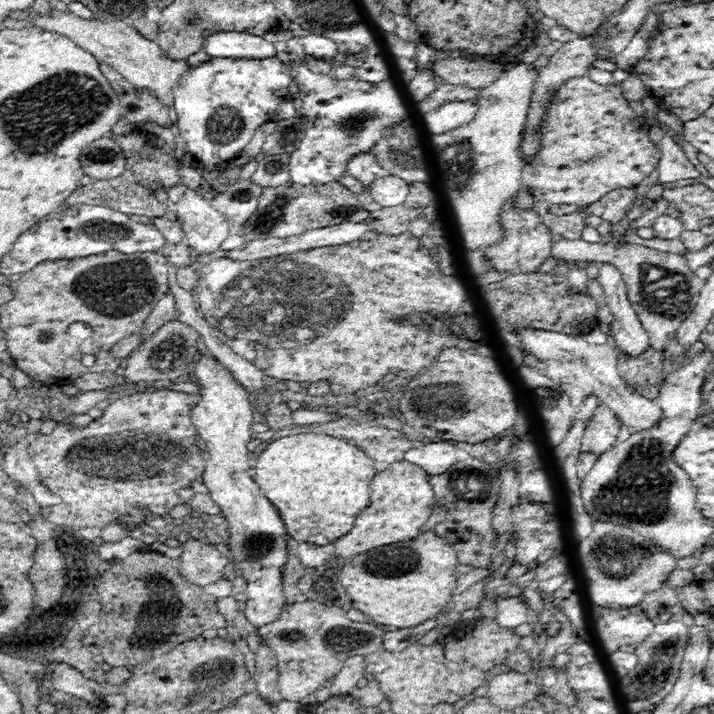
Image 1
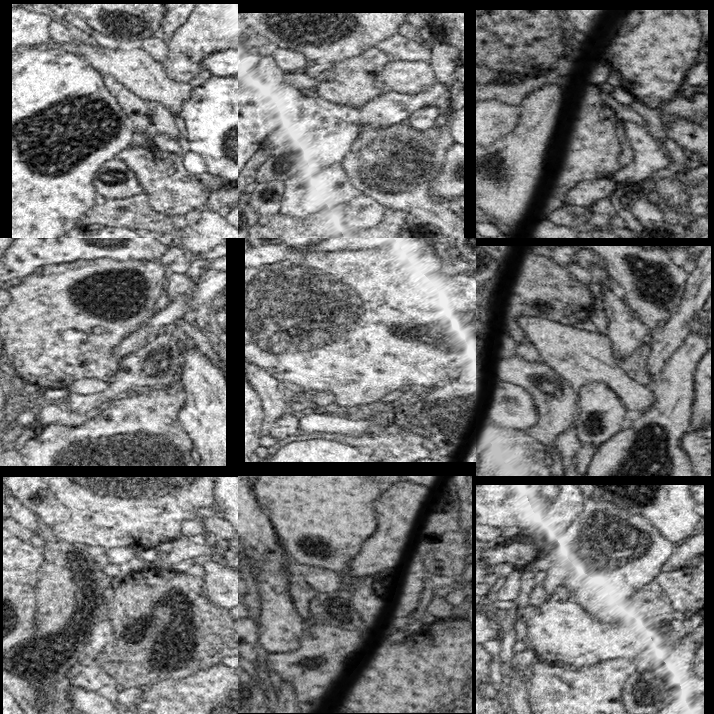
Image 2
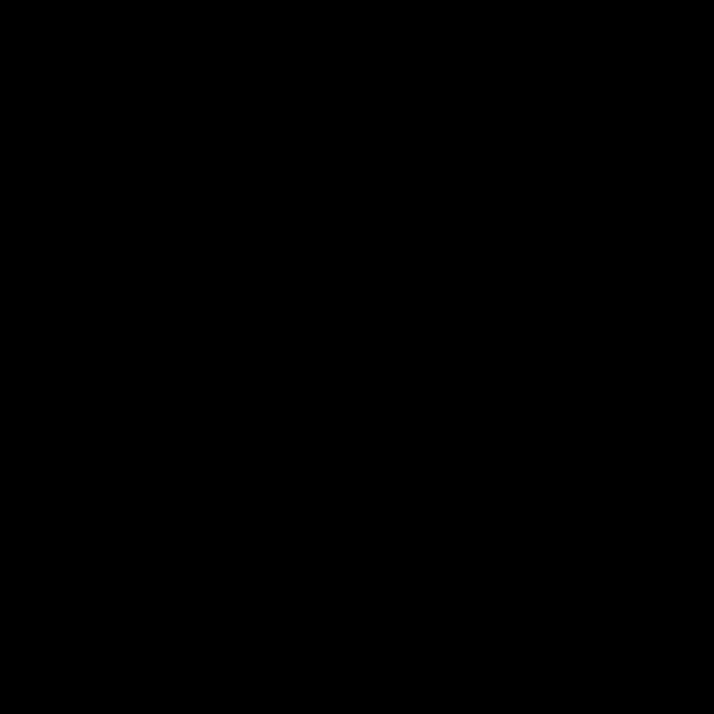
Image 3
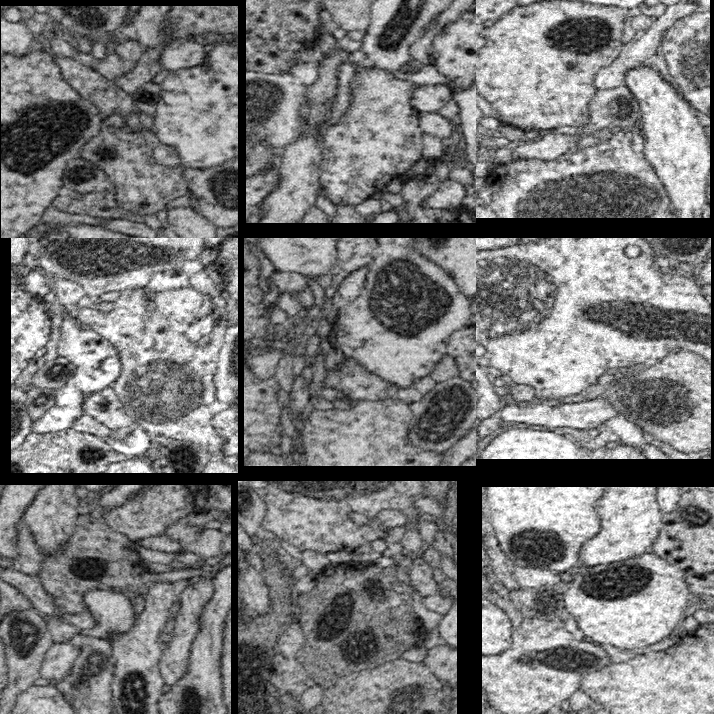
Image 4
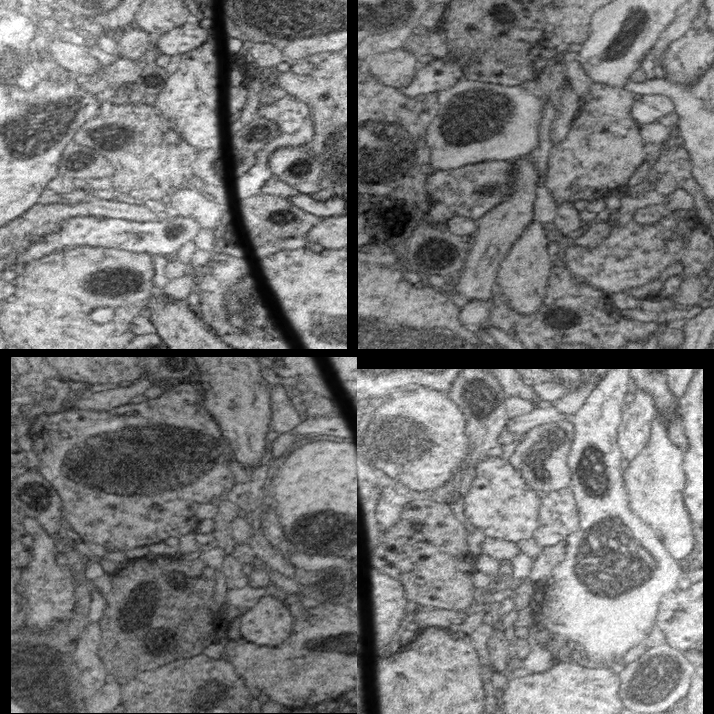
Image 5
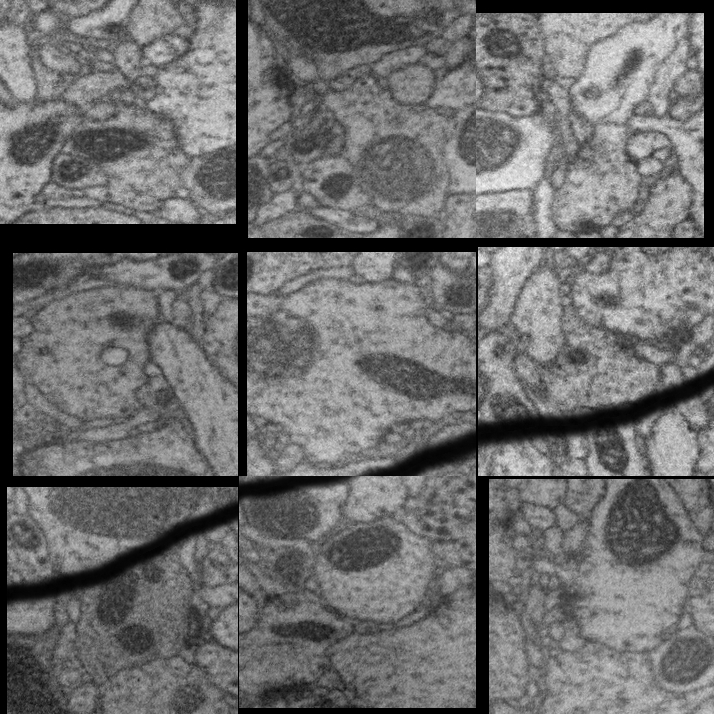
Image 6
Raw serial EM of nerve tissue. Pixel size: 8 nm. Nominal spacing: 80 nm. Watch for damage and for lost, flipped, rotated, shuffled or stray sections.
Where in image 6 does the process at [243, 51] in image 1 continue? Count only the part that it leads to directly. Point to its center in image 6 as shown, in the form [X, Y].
[159, 54]

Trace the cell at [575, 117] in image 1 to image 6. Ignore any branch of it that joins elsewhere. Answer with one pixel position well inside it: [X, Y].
[604, 181]

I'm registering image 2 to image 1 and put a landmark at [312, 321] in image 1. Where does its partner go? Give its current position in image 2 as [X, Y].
[324, 325]

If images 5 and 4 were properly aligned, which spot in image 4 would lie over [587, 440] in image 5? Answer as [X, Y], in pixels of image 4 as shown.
[127, 672]

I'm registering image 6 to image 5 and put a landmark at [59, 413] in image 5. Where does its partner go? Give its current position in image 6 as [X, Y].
[54, 447]

